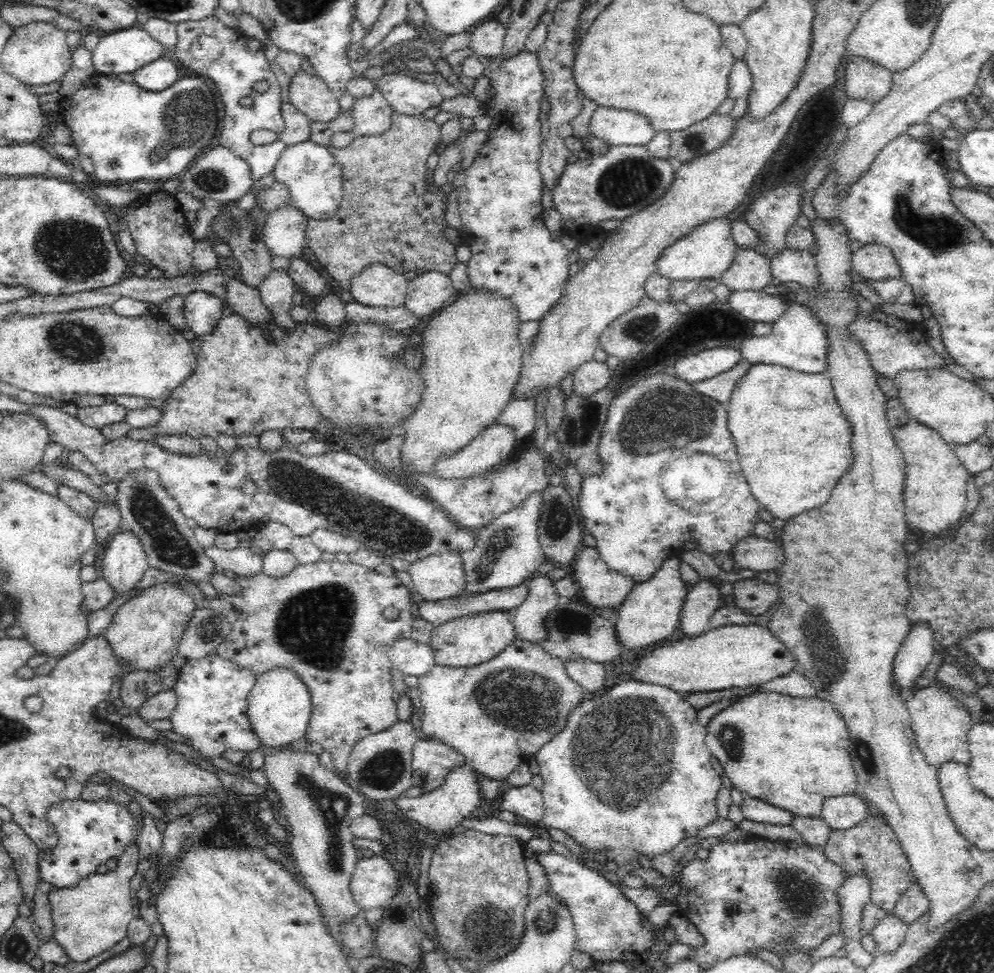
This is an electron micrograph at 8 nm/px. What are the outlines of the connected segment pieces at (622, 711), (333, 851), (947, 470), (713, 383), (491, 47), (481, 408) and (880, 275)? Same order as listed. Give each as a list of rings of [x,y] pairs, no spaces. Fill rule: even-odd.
[[[635,680],[620,682],[618,686],[608,688],[608,692],[600,698],[583,700],[571,711],[567,718],[567,725],[557,735],[554,735],[550,742],[544,744],[534,756],[533,762],[540,767],[539,776],[543,780],[543,787],[540,791],[544,814],[540,825],[546,829],[561,830],[584,848],[585,856],[588,858],[592,858],[596,853],[603,853],[607,862],[614,861],[618,868],[630,862],[636,862],[640,867],[646,866],[646,862],[649,862],[652,857],[669,853],[683,839],[696,836],[699,830],[708,826],[716,818],[715,800],[721,787],[720,774],[708,762],[711,752],[705,741],[707,728],[698,724],[696,712],[697,710],[690,706],[690,703],[686,702],[682,694],[677,691],[669,690],[664,686],[635,682]]]
[[[288,745],[284,747],[284,750],[270,750],[266,754],[265,768],[269,783],[277,790],[277,794],[281,798],[282,816],[285,816],[290,824],[292,834],[290,848],[292,856],[298,864],[299,874],[307,888],[314,893],[315,900],[325,917],[327,930],[340,940],[341,925],[349,924],[353,917],[362,916],[364,912],[357,905],[349,887],[357,860],[360,858],[359,851],[352,845],[353,835],[349,830],[349,824],[353,818],[365,813],[365,796],[348,786],[343,775],[318,766],[318,755],[316,753],[306,754],[306,752],[292,754],[292,748]]]
[[[912,418],[901,427],[892,429],[895,444],[903,454],[903,504],[907,524],[936,537],[948,534],[963,521],[970,473],[955,455],[954,447],[937,430]]]
[[[741,358],[736,366],[730,370],[718,374],[717,377],[706,379],[704,382],[692,383],[691,386],[698,393],[713,398],[716,402],[728,406],[731,394],[738,380],[749,372],[752,363],[749,360]]]
[[[483,21],[472,28],[469,48],[478,57],[498,58],[502,56],[503,44],[507,29],[498,21]]]
[[[469,288],[464,294],[455,296],[442,309],[423,321],[419,332],[421,335],[422,364],[421,378],[424,379],[424,394],[413,414],[403,422],[406,442],[402,444],[402,460],[408,462],[414,472],[432,473],[438,457],[450,457],[466,446],[486,427],[492,424],[494,418],[505,409],[512,398],[524,358],[525,347],[519,339],[518,309],[507,297],[494,296],[493,293],[478,292]]]
[[[873,244],[860,247],[851,254],[852,272],[867,280],[886,280],[901,276],[894,253],[884,245]]]

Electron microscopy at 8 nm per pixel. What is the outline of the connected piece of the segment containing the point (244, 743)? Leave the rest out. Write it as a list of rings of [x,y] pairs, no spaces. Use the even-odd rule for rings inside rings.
[[[216,653],[186,661],[173,688],[178,700],[169,718],[172,732],[184,737],[184,743],[206,760],[222,758],[228,750],[257,750],[258,737],[250,726],[247,714],[247,699],[255,682],[253,671],[235,662],[222,660]]]

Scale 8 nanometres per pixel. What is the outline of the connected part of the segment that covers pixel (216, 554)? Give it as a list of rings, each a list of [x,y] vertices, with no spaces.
[[[212,546],[204,549],[205,556],[212,560],[215,570],[222,573],[223,570],[231,570],[237,576],[250,577],[262,573],[261,558],[252,549],[234,548],[234,550],[222,550]]]

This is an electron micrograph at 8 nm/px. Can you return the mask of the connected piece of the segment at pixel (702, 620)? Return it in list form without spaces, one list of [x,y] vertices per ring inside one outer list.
[[[706,578],[698,582],[692,590],[688,590],[679,622],[679,630],[682,633],[680,638],[693,639],[709,632],[710,620],[721,608],[721,600],[719,588]]]

